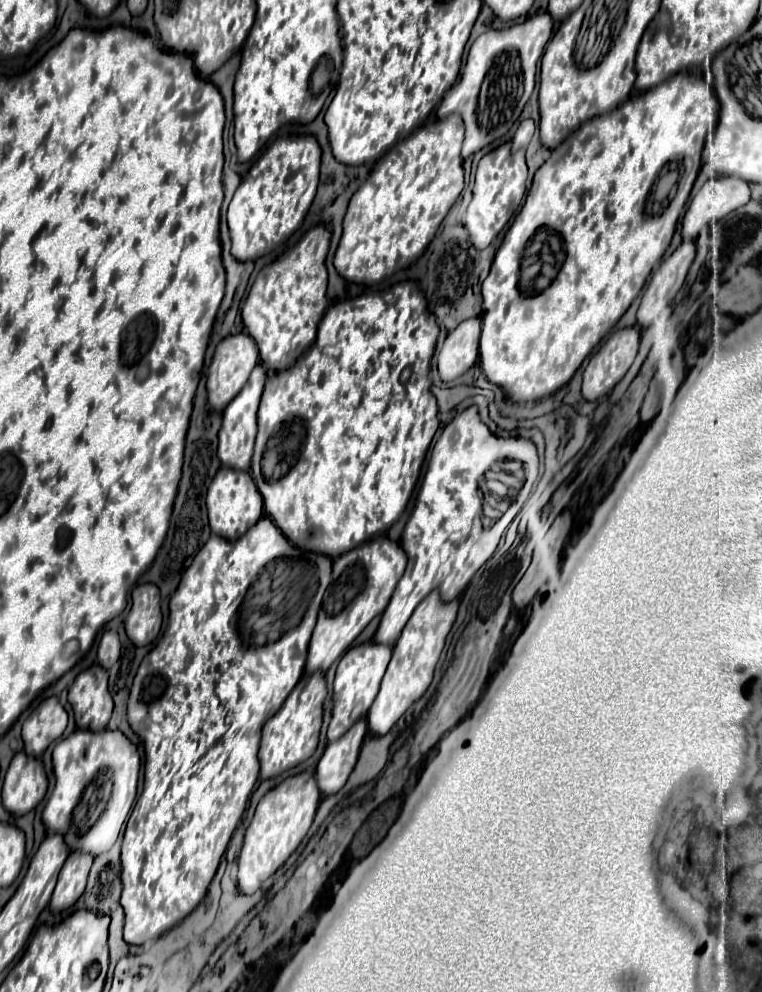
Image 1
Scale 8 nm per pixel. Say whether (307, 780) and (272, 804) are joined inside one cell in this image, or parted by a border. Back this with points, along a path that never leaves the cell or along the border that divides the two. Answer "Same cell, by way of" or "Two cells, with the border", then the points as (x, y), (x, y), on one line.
Same cell, by way of (285, 785)

